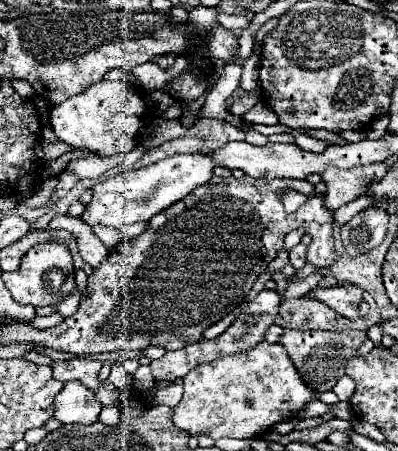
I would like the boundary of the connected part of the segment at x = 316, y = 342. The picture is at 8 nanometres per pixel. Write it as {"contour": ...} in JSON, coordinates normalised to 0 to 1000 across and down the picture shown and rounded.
{"contour":[[[714,732],[704,745],[698,763],[709,763],[744,812],[744,825],[754,825],[754,838],[794,869],[824,869],[839,860],[839,847],[849,847],[864,834],[864,807],[905,763],[920,754],[920,736],[905,732],[864,732],[864,736],[819,736],[819,732],[779,732],[779,736],[754,736],[754,732]]]}

